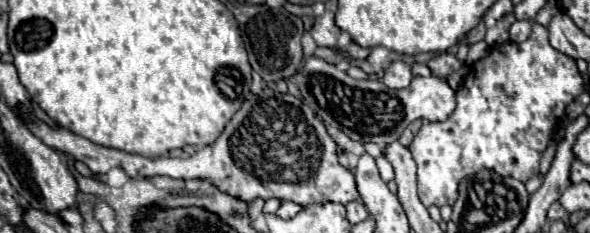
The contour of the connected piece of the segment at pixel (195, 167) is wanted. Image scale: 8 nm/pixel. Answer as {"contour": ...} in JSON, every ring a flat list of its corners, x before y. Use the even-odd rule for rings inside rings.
{"contour":[[264,88,258,96,248,98,242,108,234,114,232,122,224,128,220,138,212,146,204,146,194,156,188,158,144,158,138,154,128,154,122,150,112,150,98,146,82,136,76,136,62,128,50,128,48,124,34,120,26,126,50,148,74,156,84,162,92,174,106,174,112,168,122,168,130,178,156,178,170,176,180,180,204,180,216,186,220,192,230,194,236,200,252,204,254,200,276,198,280,202,296,202,302,208,324,202,360,202,360,192,356,188,354,174,340,166,338,150,340,146,328,134,326,124,316,116,316,112,292,94,282,94,272,88]]}

